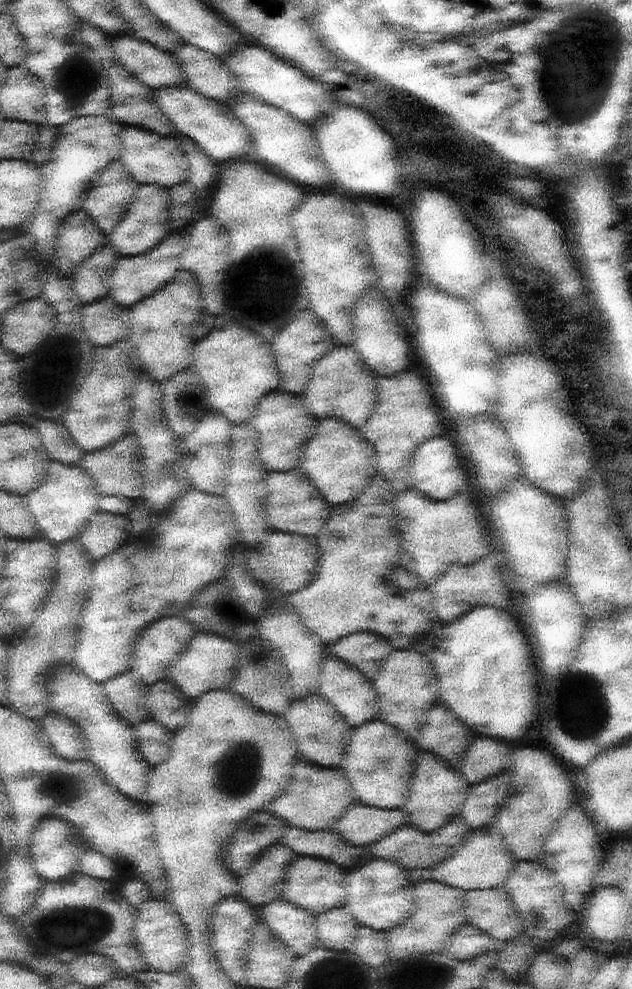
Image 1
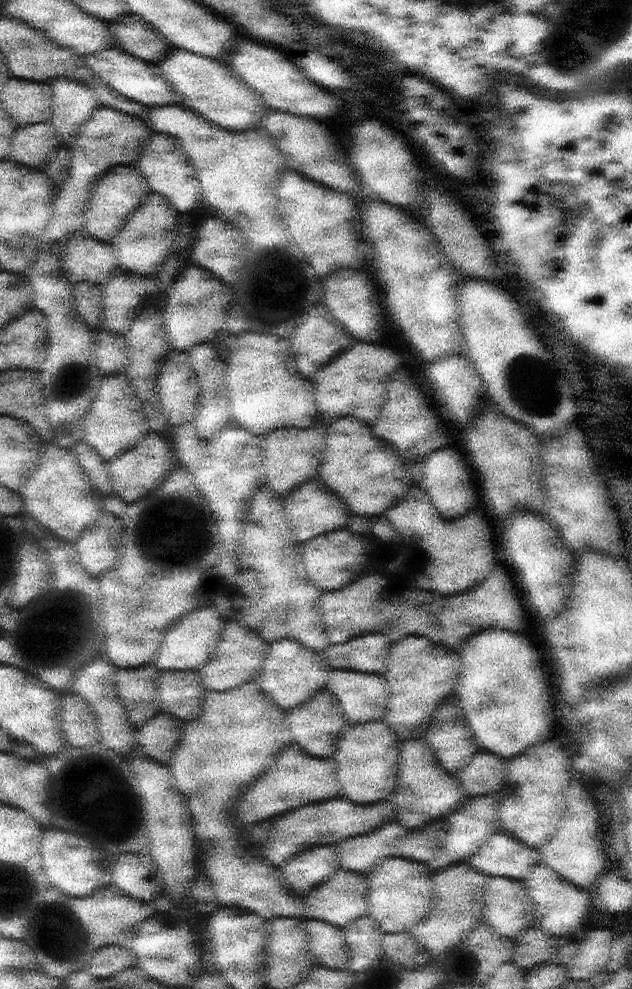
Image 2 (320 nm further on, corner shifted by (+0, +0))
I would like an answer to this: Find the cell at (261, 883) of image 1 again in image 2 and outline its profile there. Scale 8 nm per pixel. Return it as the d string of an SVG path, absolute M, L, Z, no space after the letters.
M316 846L294 854L280 872L290 890L301 897L308 896L308 892L317 885L326 882L340 867L339 856L334 846Z

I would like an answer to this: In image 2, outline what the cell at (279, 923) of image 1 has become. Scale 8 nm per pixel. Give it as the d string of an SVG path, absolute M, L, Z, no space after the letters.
M304 920L306 928L314 940L314 952L312 953L322 967L328 967L336 971L348 971L347 962L350 958L349 950L345 943L344 933L341 928L334 928L330 923L322 920Z

